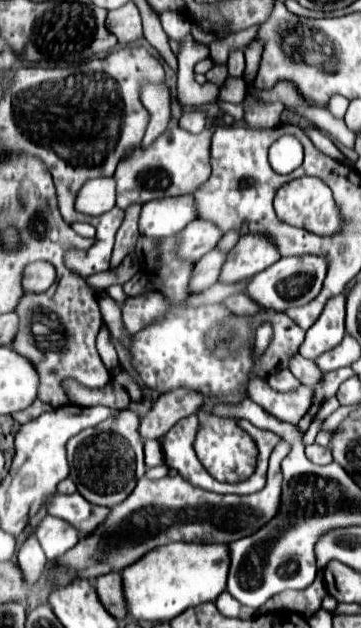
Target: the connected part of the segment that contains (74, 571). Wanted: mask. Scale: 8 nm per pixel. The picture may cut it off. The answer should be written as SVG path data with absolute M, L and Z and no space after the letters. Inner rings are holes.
M284 439L274 447L268 467L268 483L262 491L252 495L218 495L198 489L182 477L162 477L152 481L142 477L132 495L112 507L102 527L82 535L80 541L62 557L52 561L52 567L44 573L44 583L50 589L62 589L78 579L96 579L106 573L122 571L124 567L142 559L148 551L168 545L172 541L184 543L230 543L240 537L252 535L266 521L270 521L280 503L280 461L290 453L290 443Z

